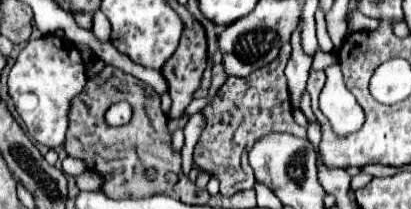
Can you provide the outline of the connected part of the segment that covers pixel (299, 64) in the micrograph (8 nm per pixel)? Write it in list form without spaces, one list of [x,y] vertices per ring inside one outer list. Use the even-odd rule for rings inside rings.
[[[301,28],[291,35],[291,57],[284,70],[287,78],[290,98],[293,107],[300,110],[300,100],[306,89],[306,83],[314,56],[305,55],[301,48]]]

